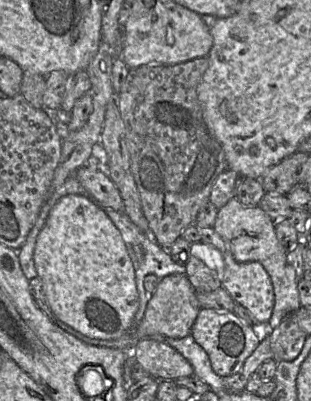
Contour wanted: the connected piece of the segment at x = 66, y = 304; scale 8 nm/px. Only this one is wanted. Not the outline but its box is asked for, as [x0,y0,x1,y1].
[33,194,139,339]

